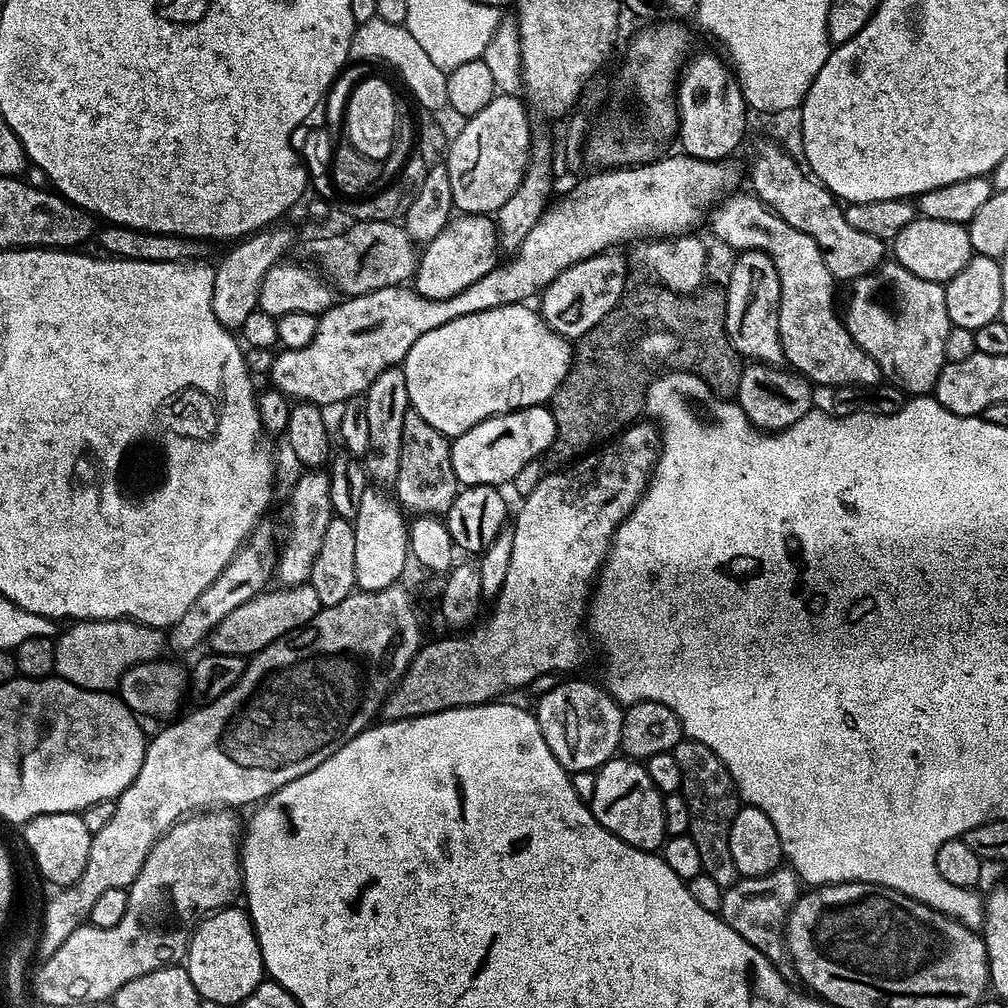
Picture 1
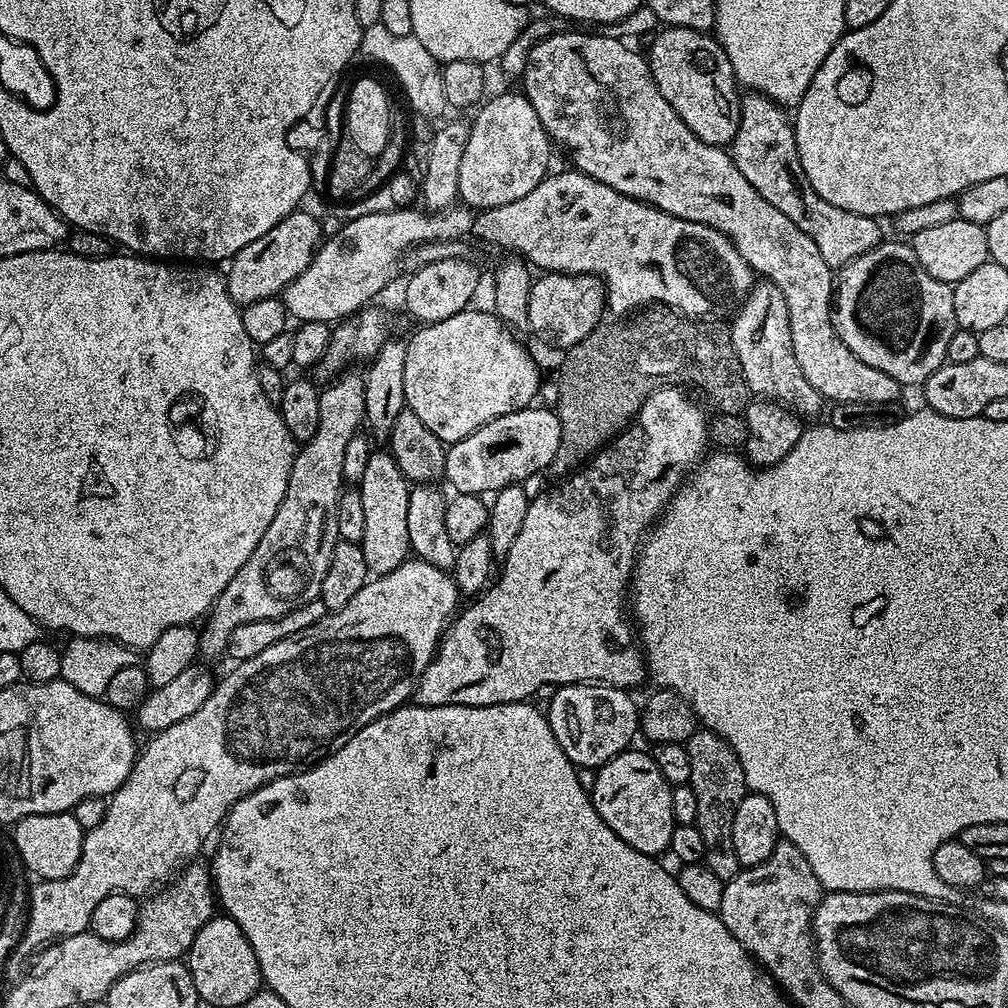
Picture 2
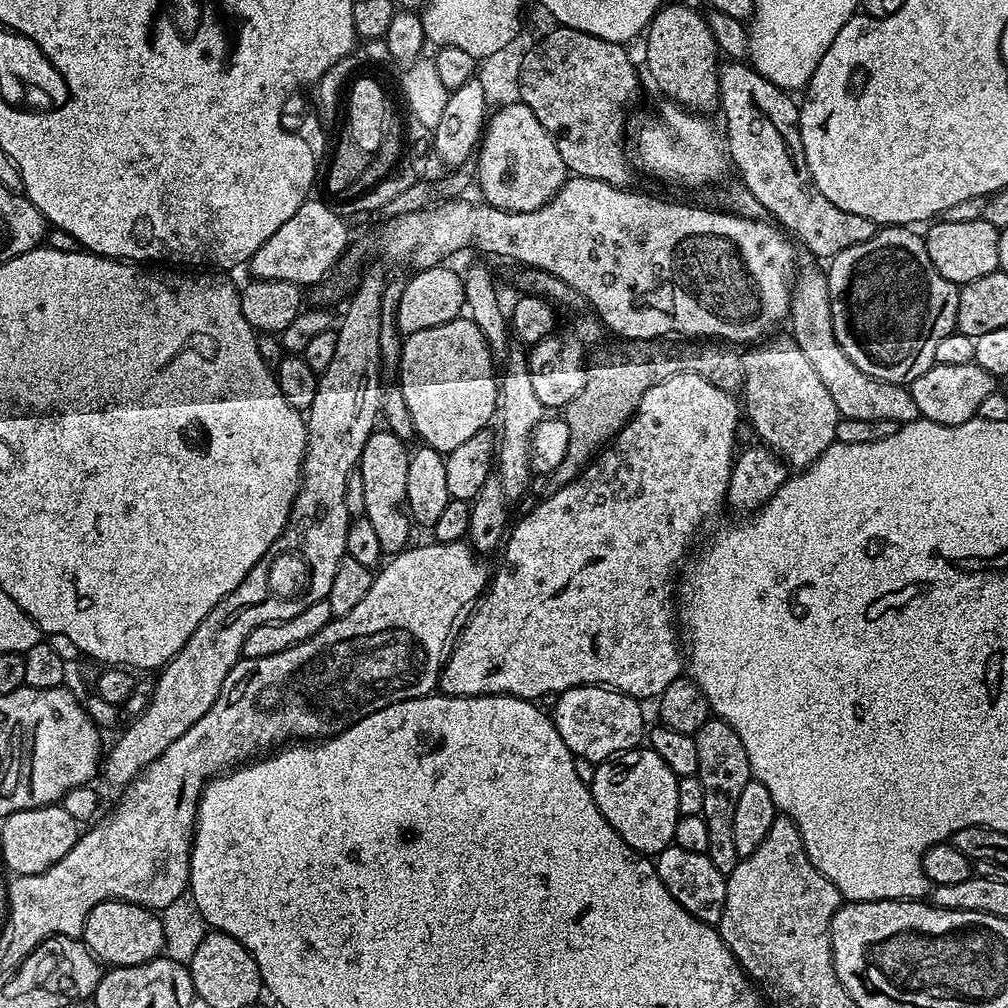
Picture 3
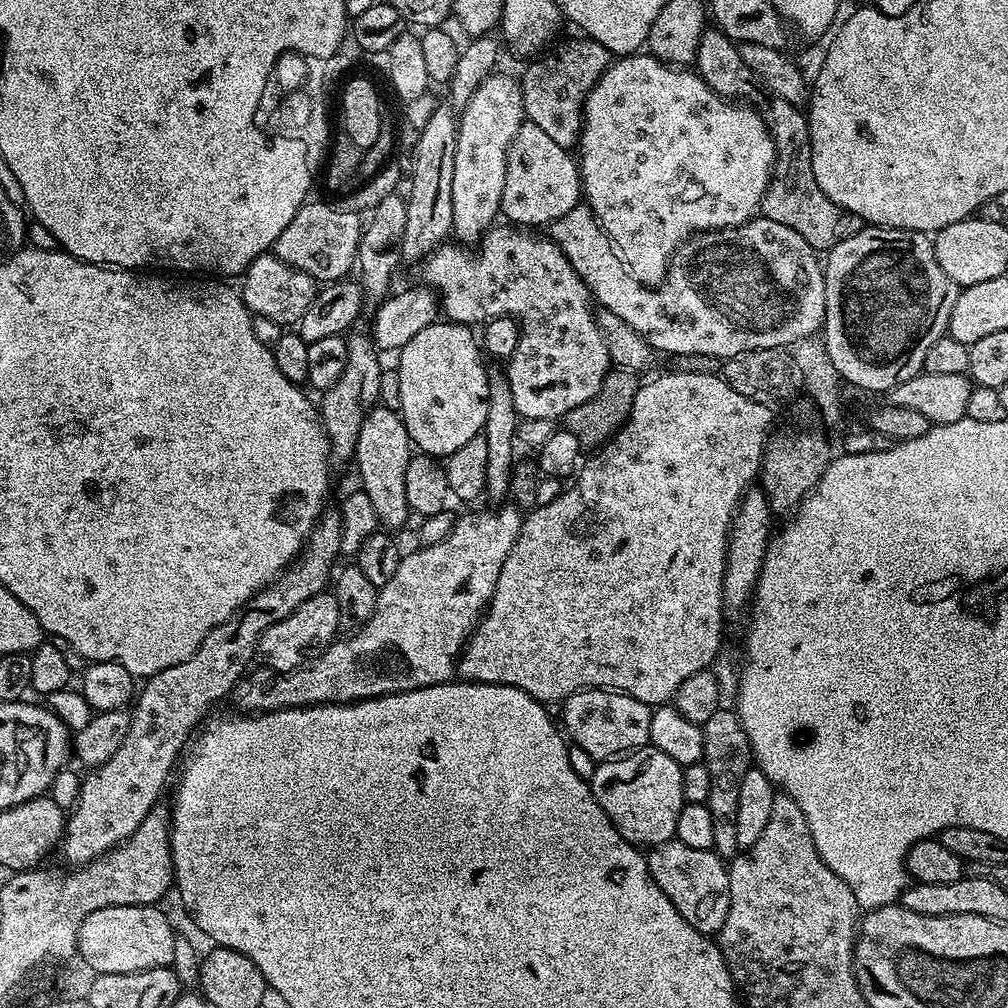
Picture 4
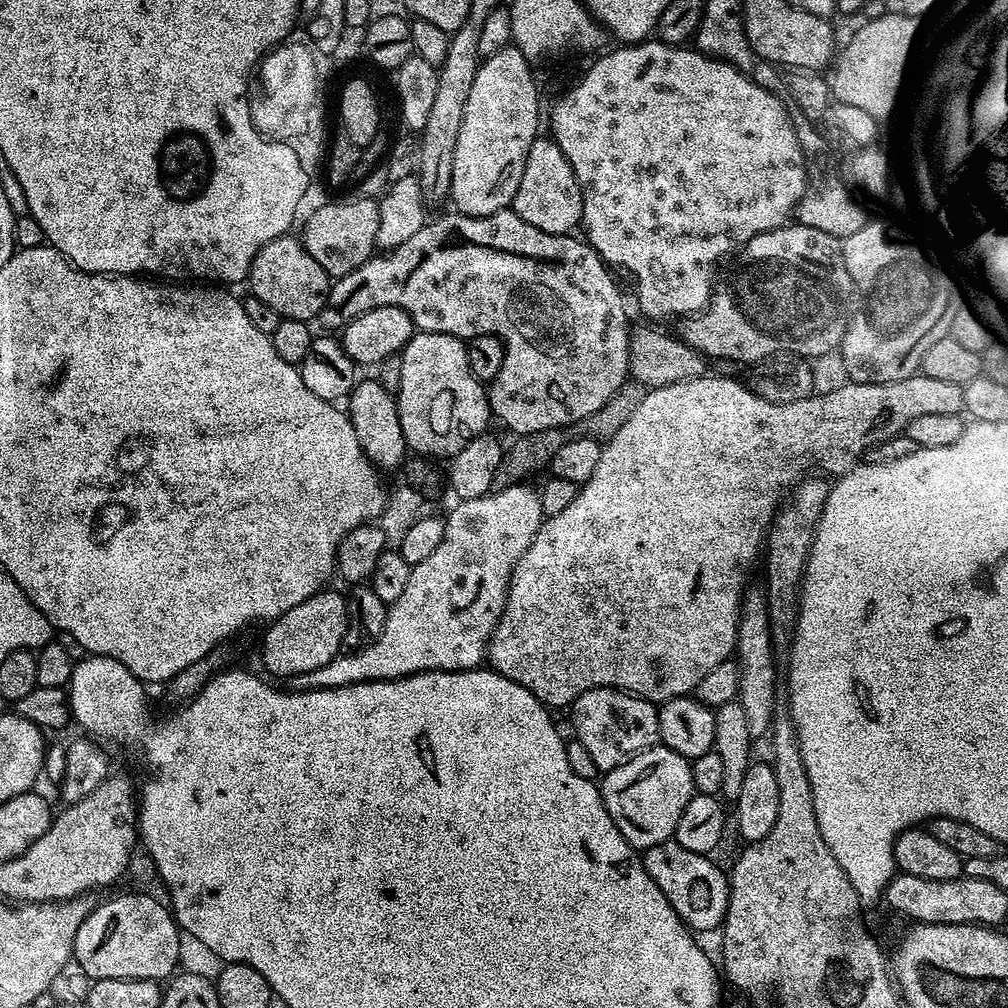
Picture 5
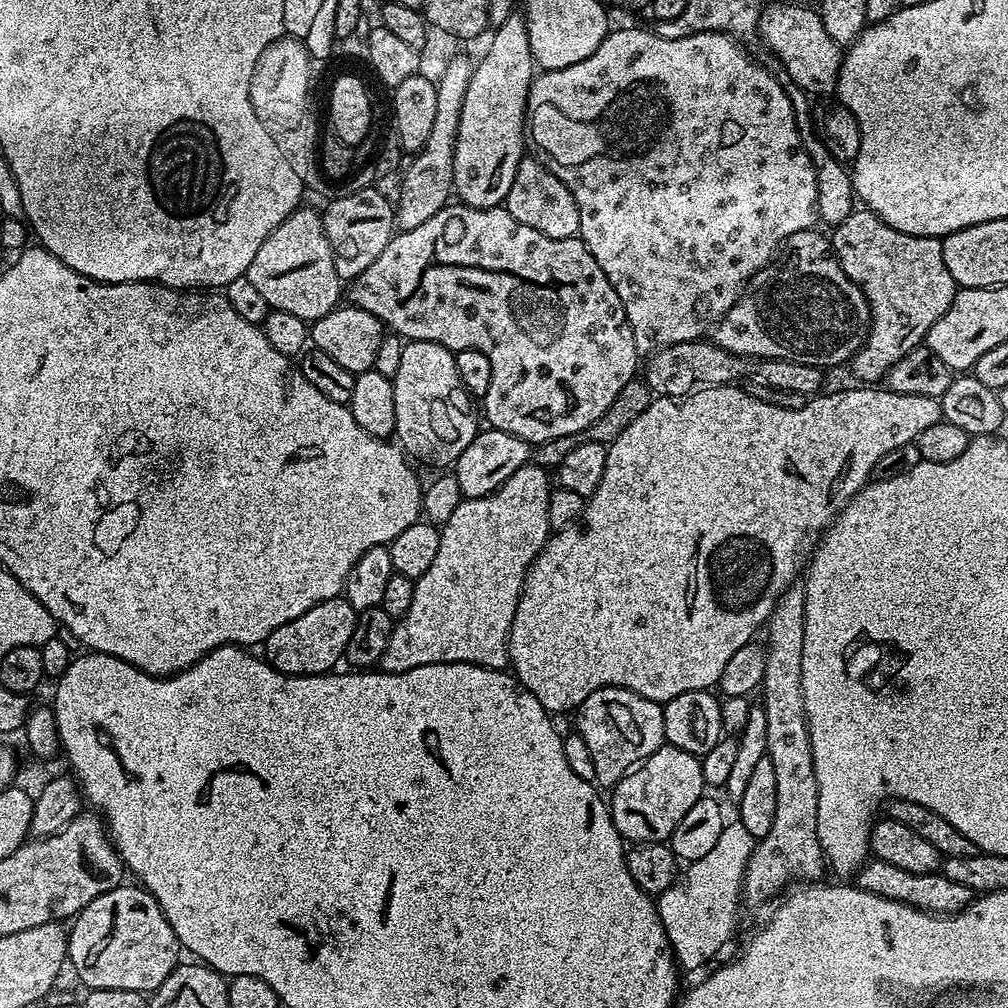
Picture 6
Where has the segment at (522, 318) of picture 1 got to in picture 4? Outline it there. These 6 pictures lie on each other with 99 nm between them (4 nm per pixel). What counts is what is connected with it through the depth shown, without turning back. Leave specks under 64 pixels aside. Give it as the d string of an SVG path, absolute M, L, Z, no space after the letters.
M437 322L426 326L426 330L421 330L419 334L414 334L414 338L410 338L410 342L406 342L406 346L399 349L400 406L398 411L413 445L428 456L446 458L454 454L458 446L466 446L470 438L481 435L484 431L488 409L489 369L484 368L485 357L482 355L481 345L477 337L476 340L472 337L472 332L473 329L466 324Z

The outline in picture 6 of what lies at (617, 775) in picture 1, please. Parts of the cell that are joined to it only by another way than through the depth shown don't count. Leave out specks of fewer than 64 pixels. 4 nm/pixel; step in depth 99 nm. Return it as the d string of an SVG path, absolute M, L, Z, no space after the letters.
M665 743L654 754L618 781L611 789L610 811L612 821L625 841L637 844L662 844L671 841L674 826L706 794L700 757L686 750L678 750Z

